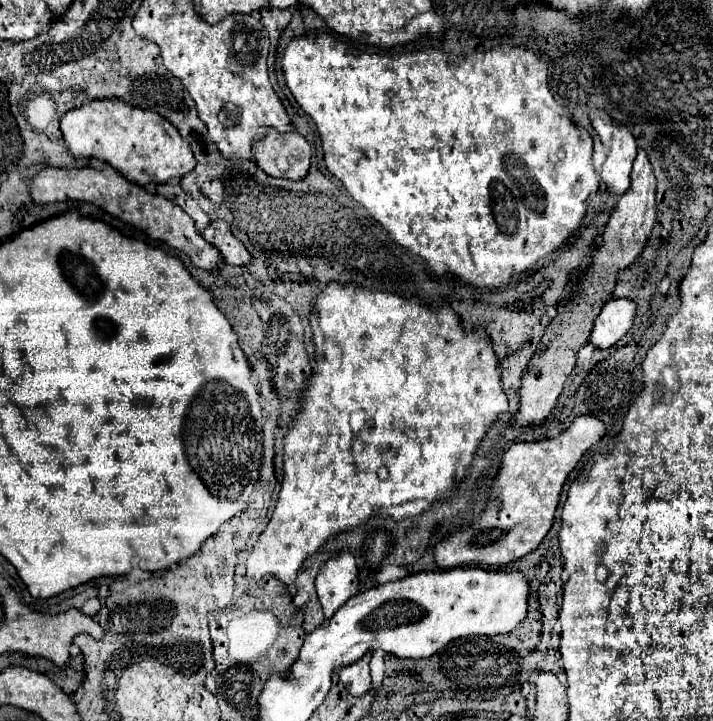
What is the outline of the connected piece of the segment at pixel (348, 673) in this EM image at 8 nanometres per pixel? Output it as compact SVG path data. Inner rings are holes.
M364 655L358 663L350 665L350 667L342 667L338 671L340 681L344 683L344 687L348 689L350 695L360 697L364 693L370 691L372 687L372 677L370 677L370 657L372 655Z

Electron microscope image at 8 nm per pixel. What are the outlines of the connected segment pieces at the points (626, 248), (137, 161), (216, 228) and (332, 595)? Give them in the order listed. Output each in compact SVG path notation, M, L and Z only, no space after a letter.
M638 149L638 157L632 169L632 185L626 191L626 195L618 201L616 211L612 213L604 229L600 247L592 257L592 265L588 265L586 273L580 279L580 291L558 307L558 315L546 327L534 357L528 361L528 367L524 369L522 385L520 385L520 403L518 403L518 411L510 419L510 425L530 427L551 418L560 391L564 387L564 381L574 369L576 353L588 341L596 315L600 315L602 305L608 301L608 297L614 291L618 271L636 261L654 227L654 221L656 221L654 193L656 193L656 179L652 173L652 165L646 153Z
M102 99L70 109L60 121L60 131L74 157L96 157L106 161L140 187L180 179L196 165L190 145L180 137L172 123L154 111L136 109L124 101Z
M222 219L212 221L212 225L208 225L202 231L202 237L222 253L222 259L228 265L244 267L244 265L248 265L252 261L252 255L248 253L248 249L230 233L228 223L222 221Z
M348 549L338 551L332 559L324 563L324 567L318 571L316 577L316 591L324 607L326 619L332 617L332 613L344 601L348 601L352 595L360 591L358 565Z

